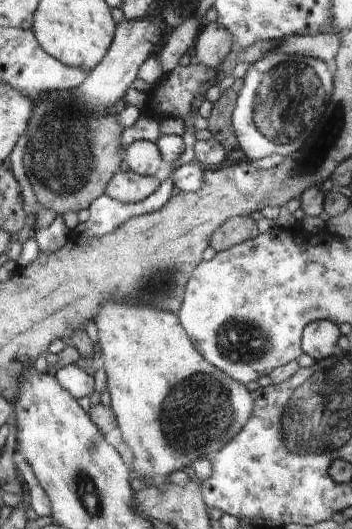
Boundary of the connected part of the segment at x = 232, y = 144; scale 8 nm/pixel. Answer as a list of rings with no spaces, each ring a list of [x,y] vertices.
[[[232,88],[223,91],[219,100],[212,105],[211,115],[207,118],[208,130],[212,139],[221,144],[227,154],[227,163],[249,161],[241,149],[232,124],[232,111],[236,104],[236,93]]]

